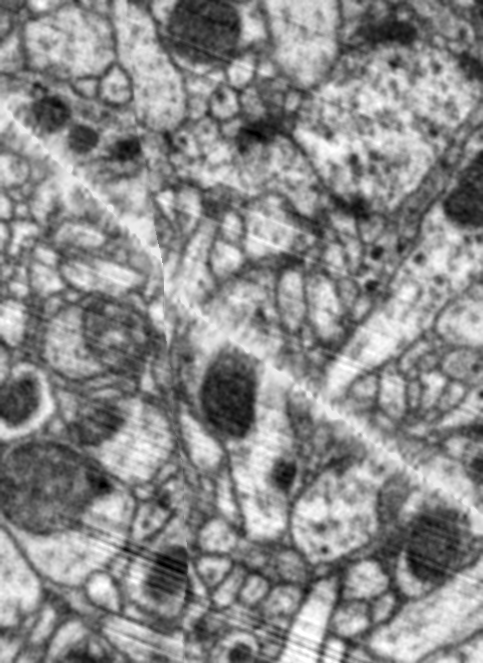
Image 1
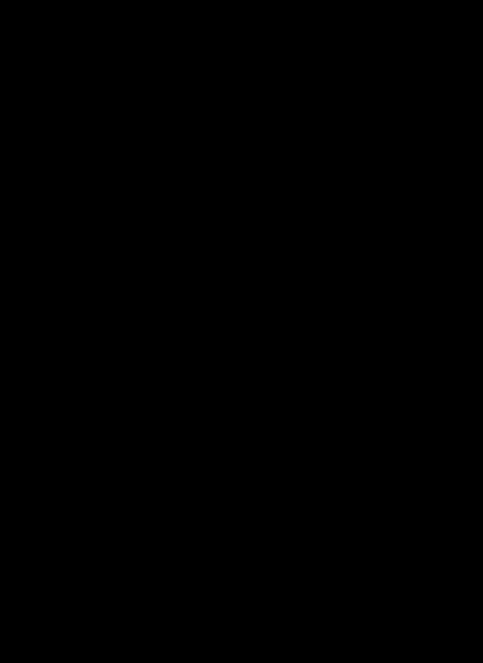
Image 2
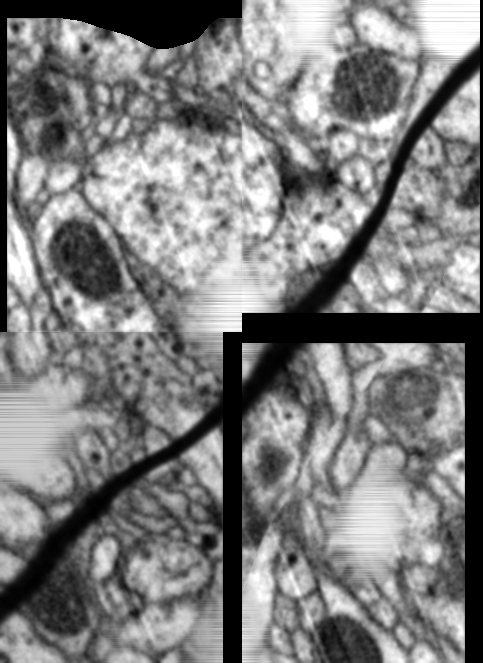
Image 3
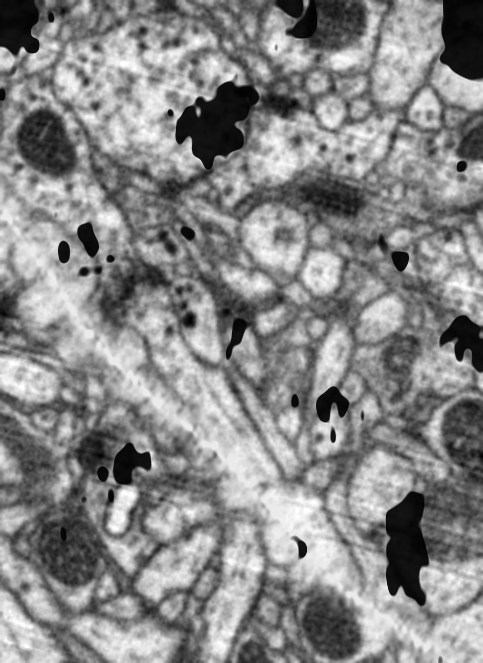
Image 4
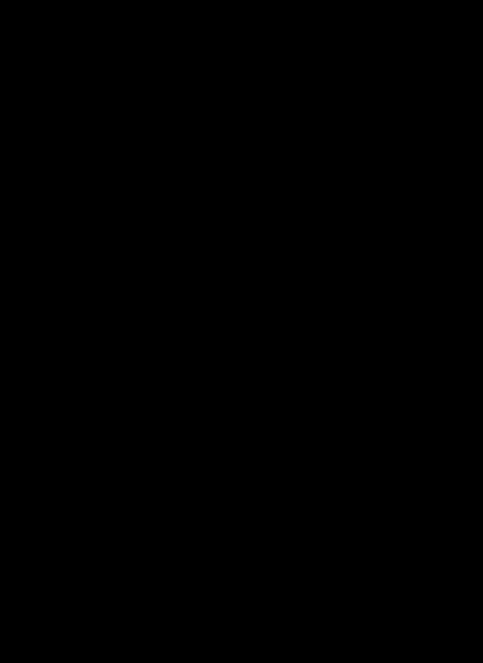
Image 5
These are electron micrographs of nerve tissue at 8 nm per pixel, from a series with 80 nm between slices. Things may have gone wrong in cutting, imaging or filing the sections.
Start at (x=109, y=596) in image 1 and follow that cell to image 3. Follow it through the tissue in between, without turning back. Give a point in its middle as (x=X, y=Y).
(x=424, y=658)

